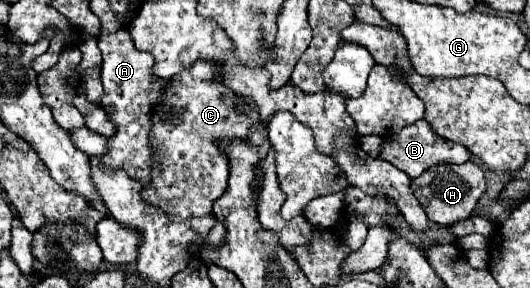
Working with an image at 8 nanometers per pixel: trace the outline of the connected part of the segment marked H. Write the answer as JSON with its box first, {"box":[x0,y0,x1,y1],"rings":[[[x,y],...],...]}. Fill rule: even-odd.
{"box":[411,162,485,226],"rings":[[[475,162],[437,164],[425,170],[421,176],[417,176],[411,188],[431,222],[441,224],[441,226],[453,226],[455,222],[461,222],[473,216],[473,210],[479,198],[485,194],[485,176],[483,176],[483,170]]]}

